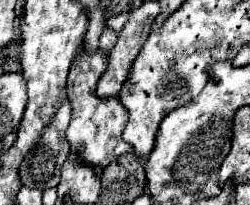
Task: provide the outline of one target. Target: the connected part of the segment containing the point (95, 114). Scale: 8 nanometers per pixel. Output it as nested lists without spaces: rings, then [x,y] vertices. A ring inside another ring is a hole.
[[[81,50],[75,56],[75,62],[69,70],[67,78],[67,94],[73,104],[73,118],[67,128],[67,140],[71,142],[71,150],[77,150],[85,164],[89,166],[107,166],[117,156],[133,150],[129,142],[123,140],[123,130],[127,126],[127,110],[119,102],[119,98],[99,98],[95,94],[97,80],[107,68],[107,52]]]

